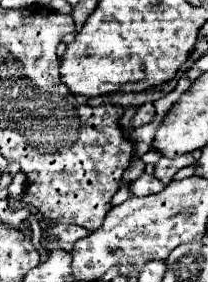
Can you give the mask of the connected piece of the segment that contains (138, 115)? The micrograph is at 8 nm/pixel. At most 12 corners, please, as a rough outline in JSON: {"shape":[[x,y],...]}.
{"shape":[[143,103],[135,109],[133,127],[153,121],[153,103]]}

